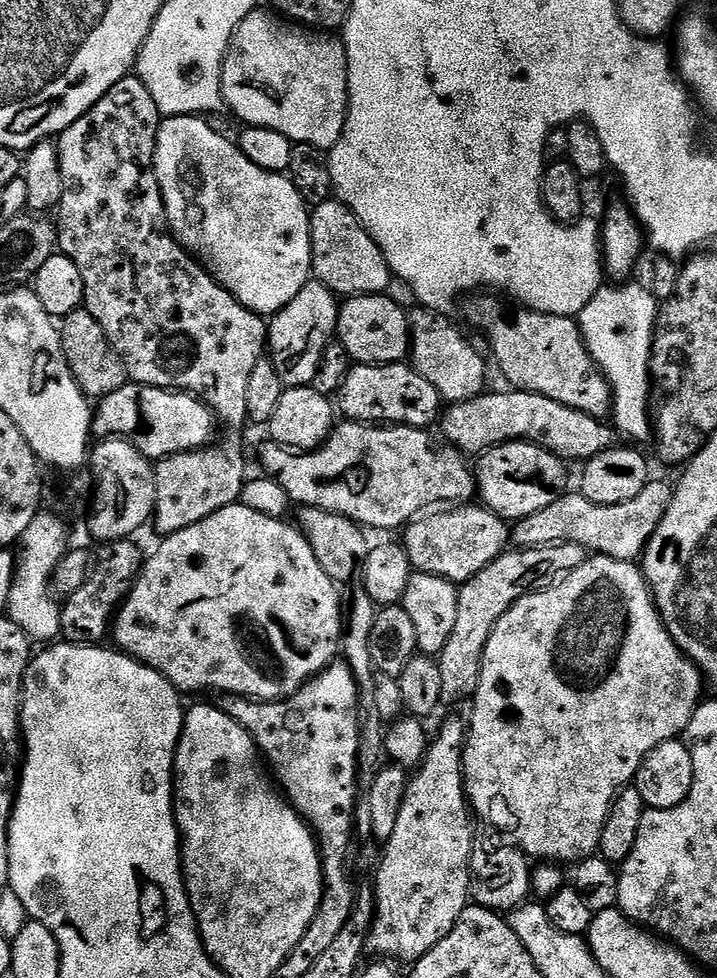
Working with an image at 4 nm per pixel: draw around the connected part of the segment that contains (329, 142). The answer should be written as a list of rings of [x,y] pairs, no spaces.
[[[257,10],[247,16],[236,27],[236,33],[232,35],[232,43],[228,46],[228,55],[224,57],[224,68],[220,72],[220,92],[224,95],[224,104],[238,119],[244,120],[245,125],[266,130],[278,130],[278,134],[286,134],[286,138],[292,140],[293,145],[309,144],[321,150],[330,150],[340,141],[340,135],[344,133],[344,123],[348,117],[348,52],[344,49],[344,41],[339,35],[329,34],[324,30],[309,30],[295,22],[289,22],[271,11]]]

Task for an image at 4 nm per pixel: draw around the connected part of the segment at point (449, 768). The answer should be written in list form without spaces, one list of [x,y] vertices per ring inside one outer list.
[[[452,716],[440,728],[437,736],[431,737],[428,745],[428,753],[424,756],[420,767],[415,769],[414,775],[409,779],[408,789],[404,795],[402,802],[402,810],[398,810],[398,823],[394,825],[394,834],[390,834],[390,838],[383,845],[384,857],[380,860],[380,869],[376,872],[376,884],[374,883],[374,891],[376,894],[376,917],[372,919],[372,929],[368,935],[367,951],[372,952],[376,958],[392,958],[388,956],[401,956],[407,962],[415,962],[422,959],[426,953],[434,946],[438,946],[438,942],[442,942],[442,938],[446,938],[446,934],[450,934],[450,930],[454,930],[454,922],[458,922],[458,918],[462,914],[462,910],[469,907],[470,889],[474,883],[474,877],[470,871],[472,866],[472,845],[474,837],[472,837],[472,820],[470,815],[470,805],[467,796],[464,795],[464,742],[466,739],[465,721],[460,721],[458,717]]]

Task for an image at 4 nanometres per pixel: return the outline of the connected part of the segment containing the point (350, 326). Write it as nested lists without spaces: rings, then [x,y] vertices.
[[[381,294],[378,296],[349,296],[340,304],[340,317],[336,323],[336,336],[338,342],[342,346],[346,346],[349,356],[352,357],[356,364],[399,364],[409,355],[410,352],[410,316],[406,311],[403,312],[394,301],[391,300],[391,295]]]

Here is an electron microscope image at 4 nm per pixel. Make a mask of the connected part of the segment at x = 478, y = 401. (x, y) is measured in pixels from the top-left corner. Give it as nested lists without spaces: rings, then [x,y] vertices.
[[[488,390],[473,400],[445,407],[438,421],[438,428],[444,431],[443,439],[465,454],[483,454],[500,444],[527,441],[556,453],[568,462],[587,462],[617,443],[613,425],[599,416],[562,406],[554,402],[554,398],[546,398],[542,394],[523,390],[507,391]]]

